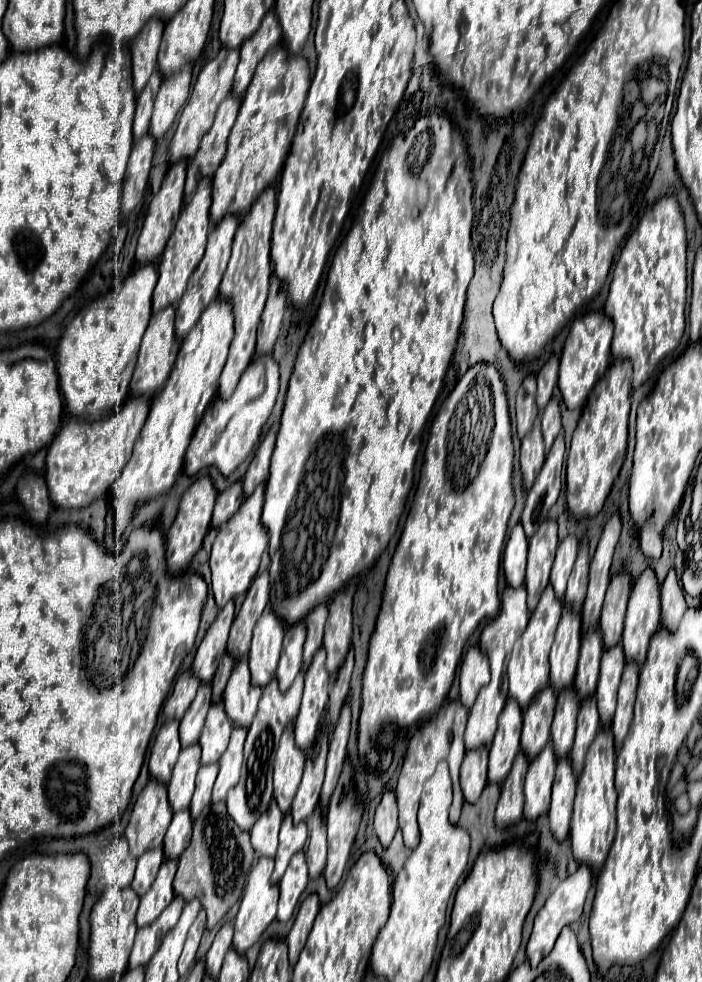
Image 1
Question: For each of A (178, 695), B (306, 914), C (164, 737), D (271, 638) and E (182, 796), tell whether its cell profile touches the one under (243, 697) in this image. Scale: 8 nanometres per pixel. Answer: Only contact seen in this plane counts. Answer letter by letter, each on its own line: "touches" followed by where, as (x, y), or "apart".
A: apart
B: apart
C: apart
D: touches (250, 673)
E: apart

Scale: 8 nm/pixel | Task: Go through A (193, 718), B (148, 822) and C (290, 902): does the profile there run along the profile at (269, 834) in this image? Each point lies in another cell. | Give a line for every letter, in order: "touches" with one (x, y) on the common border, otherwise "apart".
A: apart
B: apart
C: apart

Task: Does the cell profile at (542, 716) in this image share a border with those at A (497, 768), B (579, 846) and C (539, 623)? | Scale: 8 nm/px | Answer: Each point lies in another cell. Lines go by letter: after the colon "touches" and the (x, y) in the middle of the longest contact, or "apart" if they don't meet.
A: touches (520, 730)
B: apart
C: touches (535, 696)

